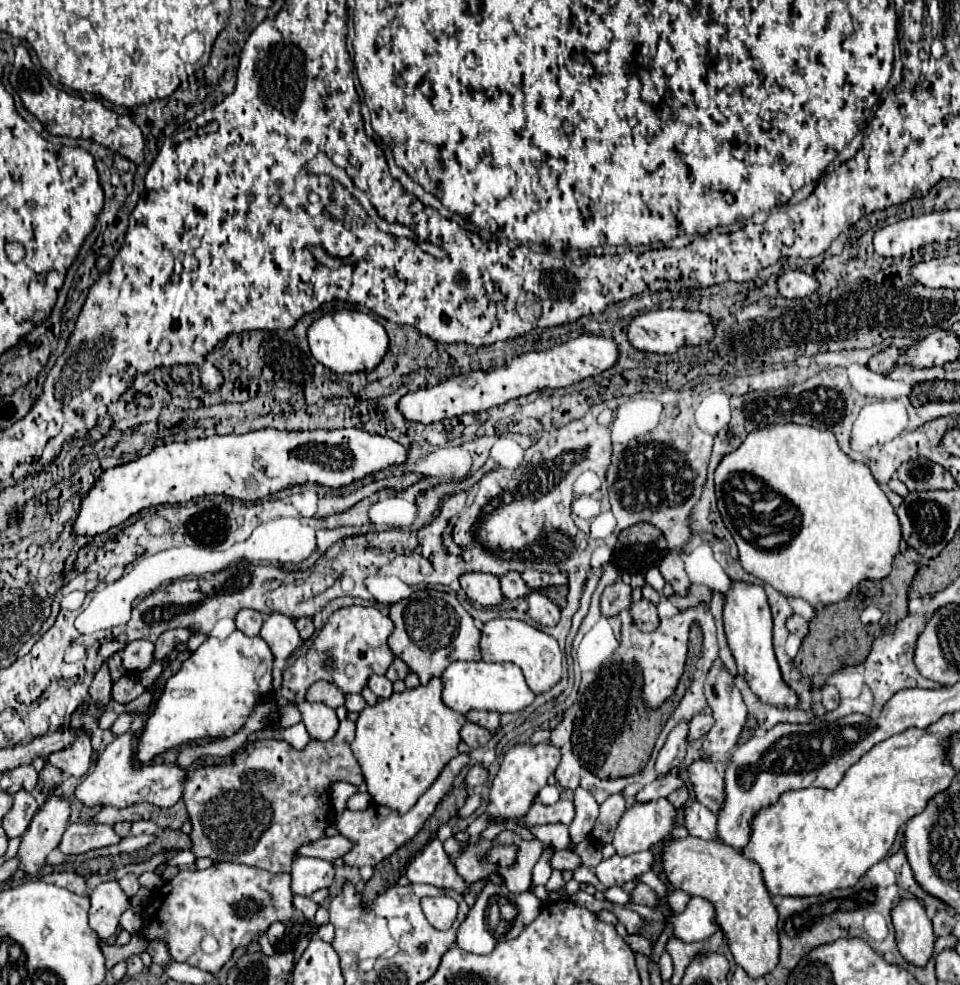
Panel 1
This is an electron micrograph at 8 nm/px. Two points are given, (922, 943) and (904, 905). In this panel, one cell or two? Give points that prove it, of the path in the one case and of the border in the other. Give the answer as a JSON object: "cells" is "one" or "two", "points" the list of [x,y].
{"cells":"one","points":[[923,930]]}

